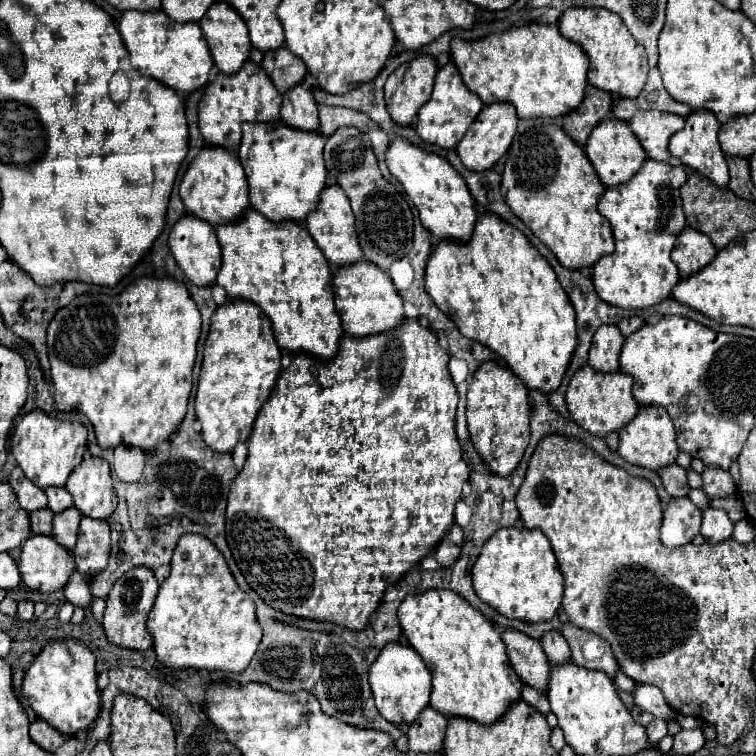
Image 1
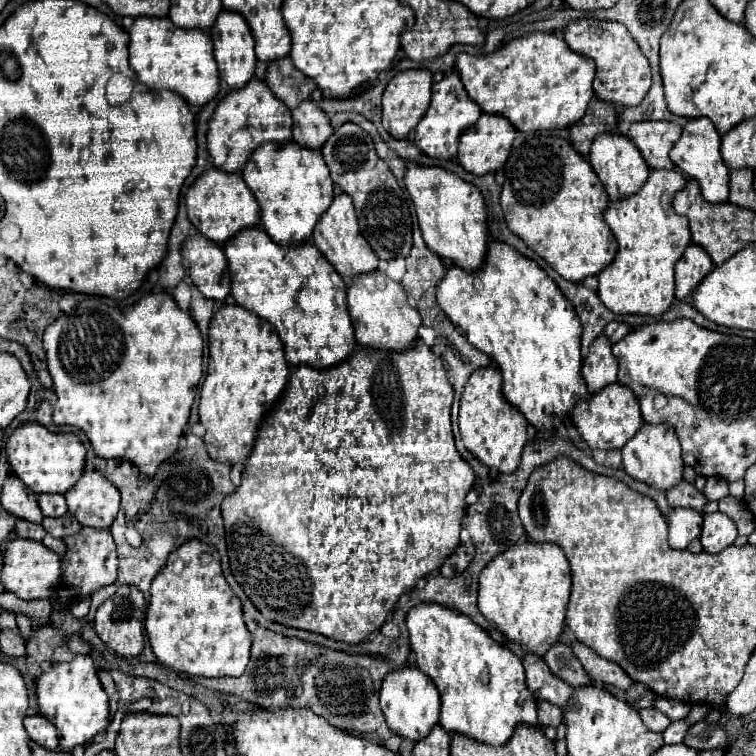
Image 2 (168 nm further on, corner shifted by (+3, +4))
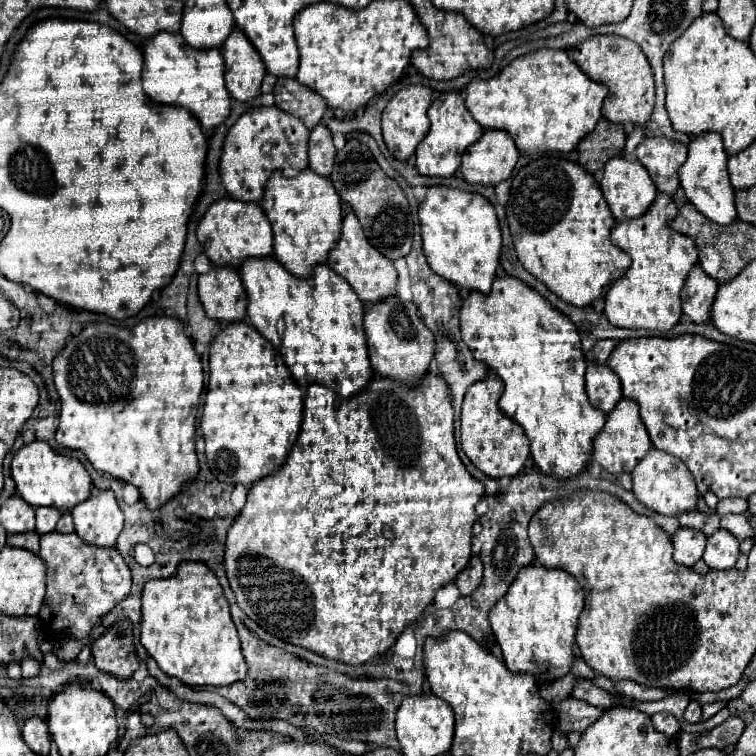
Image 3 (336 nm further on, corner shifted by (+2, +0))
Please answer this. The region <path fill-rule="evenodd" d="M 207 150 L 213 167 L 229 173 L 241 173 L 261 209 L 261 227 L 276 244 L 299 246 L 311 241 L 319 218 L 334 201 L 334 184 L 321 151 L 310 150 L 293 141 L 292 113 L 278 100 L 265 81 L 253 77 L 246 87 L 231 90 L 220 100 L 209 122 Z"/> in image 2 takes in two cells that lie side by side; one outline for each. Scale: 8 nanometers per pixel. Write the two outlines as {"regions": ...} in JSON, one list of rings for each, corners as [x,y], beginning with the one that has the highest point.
{"regions":[[[[253,77],[246,87],[231,90],[220,100],[209,122],[207,150],[213,167],[229,173],[241,173],[256,148],[264,143],[282,147],[293,141],[292,113],[278,100],[265,81]]],[[[264,143],[256,148],[241,172],[246,185],[256,197],[261,209],[261,227],[276,244],[281,246],[299,246],[311,241],[319,218],[326,213],[334,201],[334,184],[329,168],[324,163],[321,151],[310,150],[295,144],[283,144],[282,147],[273,143]]]]}

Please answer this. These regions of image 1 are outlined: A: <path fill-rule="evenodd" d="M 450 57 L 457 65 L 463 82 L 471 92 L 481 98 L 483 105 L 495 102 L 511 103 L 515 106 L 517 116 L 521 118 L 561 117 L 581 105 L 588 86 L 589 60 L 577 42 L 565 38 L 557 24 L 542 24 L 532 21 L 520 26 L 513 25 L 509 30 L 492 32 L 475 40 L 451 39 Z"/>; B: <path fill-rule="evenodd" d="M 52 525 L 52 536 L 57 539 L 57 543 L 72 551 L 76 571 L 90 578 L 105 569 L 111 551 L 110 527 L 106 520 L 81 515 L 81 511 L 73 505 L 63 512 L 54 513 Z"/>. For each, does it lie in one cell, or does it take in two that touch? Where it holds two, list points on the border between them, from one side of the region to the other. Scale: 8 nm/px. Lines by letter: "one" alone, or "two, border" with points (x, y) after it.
A: one
B: two, border (82, 515), (78, 523), (76, 539), (72, 550)

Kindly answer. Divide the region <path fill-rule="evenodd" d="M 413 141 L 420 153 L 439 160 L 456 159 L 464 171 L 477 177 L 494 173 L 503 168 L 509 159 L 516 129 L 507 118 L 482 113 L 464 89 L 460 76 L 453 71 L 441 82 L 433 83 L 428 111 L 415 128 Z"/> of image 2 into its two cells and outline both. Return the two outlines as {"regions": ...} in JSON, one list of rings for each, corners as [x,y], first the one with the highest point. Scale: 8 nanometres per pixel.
{"regions":[[[[453,71],[445,75],[441,82],[433,83],[431,88],[431,101],[428,111],[416,125],[416,135],[413,141],[420,153],[439,160],[456,159],[461,136],[477,124],[482,110],[478,107],[464,89],[460,76]]],[[[482,113],[477,124],[461,136],[456,161],[464,167],[464,171],[473,176],[481,177],[494,173],[499,168],[503,168],[508,161],[514,138],[516,138],[516,129],[507,118]]]]}

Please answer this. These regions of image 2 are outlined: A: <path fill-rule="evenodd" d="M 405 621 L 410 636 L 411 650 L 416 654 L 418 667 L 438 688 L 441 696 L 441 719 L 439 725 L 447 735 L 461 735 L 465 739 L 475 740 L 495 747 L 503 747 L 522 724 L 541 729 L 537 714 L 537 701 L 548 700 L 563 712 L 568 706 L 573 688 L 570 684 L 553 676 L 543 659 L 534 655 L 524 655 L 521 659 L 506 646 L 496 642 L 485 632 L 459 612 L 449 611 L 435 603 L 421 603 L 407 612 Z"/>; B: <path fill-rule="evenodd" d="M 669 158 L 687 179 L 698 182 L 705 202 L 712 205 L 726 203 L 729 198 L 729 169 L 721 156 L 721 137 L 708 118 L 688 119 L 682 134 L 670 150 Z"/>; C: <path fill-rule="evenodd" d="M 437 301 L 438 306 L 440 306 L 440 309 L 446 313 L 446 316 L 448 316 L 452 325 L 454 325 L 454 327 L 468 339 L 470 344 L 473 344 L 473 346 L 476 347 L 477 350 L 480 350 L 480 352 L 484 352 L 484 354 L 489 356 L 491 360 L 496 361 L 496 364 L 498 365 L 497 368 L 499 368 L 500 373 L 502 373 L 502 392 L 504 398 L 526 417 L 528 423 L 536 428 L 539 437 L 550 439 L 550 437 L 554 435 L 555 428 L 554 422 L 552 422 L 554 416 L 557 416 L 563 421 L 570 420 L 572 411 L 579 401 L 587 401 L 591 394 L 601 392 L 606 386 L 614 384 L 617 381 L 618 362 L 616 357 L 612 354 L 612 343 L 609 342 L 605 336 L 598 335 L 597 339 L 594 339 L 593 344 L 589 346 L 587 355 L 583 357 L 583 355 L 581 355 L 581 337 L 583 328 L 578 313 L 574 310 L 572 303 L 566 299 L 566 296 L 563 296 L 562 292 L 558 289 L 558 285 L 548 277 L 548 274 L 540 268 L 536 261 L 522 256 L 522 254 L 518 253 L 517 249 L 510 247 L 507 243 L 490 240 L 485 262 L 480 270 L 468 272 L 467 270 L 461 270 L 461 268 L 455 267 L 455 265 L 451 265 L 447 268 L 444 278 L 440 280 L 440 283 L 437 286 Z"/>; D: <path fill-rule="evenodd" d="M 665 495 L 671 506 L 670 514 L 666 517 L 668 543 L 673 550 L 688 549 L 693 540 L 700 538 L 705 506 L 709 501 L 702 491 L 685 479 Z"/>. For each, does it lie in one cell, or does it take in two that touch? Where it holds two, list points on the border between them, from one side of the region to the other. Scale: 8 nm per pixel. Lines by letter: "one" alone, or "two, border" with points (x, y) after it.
A: two, border (521, 659), (525, 674), (525, 684), (537, 700)
B: one
C: two, border (583, 357), (581, 374), (586, 388), (591, 393)
D: two, border (671, 509), (673, 507), (691, 508), (702, 515)

